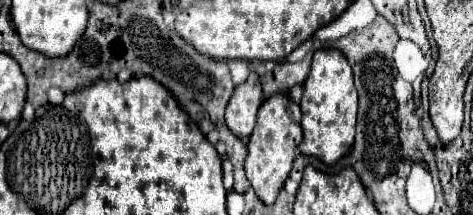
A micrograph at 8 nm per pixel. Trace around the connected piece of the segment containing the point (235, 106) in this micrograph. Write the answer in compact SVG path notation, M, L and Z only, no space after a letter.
M250 72L248 80L240 86L236 86L228 106L226 106L226 126L232 134L236 134L242 140L248 140L248 136L254 130L256 124L256 112L260 104L264 102L262 86L256 72Z

